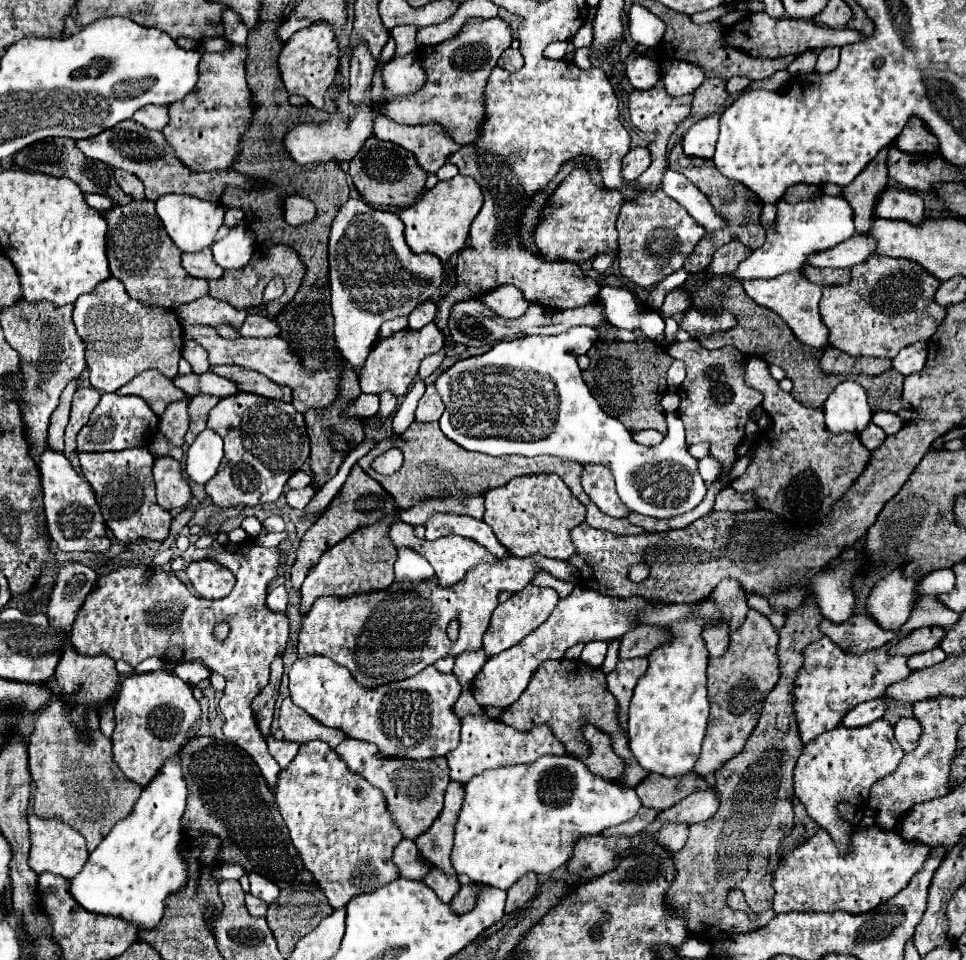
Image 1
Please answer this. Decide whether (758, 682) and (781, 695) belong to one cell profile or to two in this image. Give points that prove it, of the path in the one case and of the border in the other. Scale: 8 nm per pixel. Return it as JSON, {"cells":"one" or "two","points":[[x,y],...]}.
{"cells":"two","points":[[732,759],[743,751],[747,739],[751,736],[759,722],[767,695],[769,695],[779,680],[780,661],[777,653],[780,637],[778,631]]}

